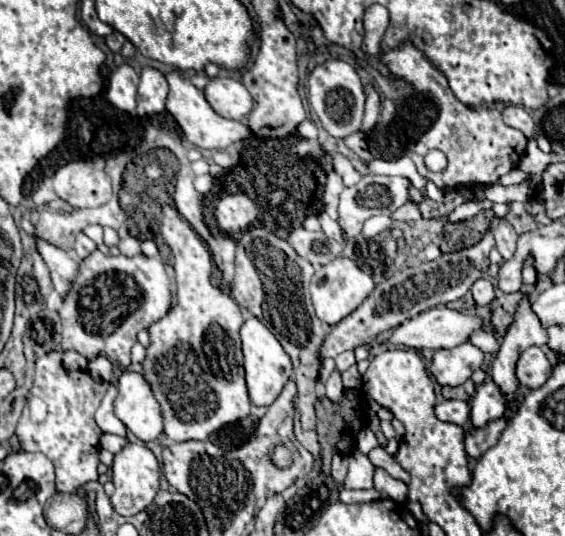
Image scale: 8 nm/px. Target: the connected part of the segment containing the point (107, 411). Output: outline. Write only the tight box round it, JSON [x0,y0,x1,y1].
[95,385,127,437]

